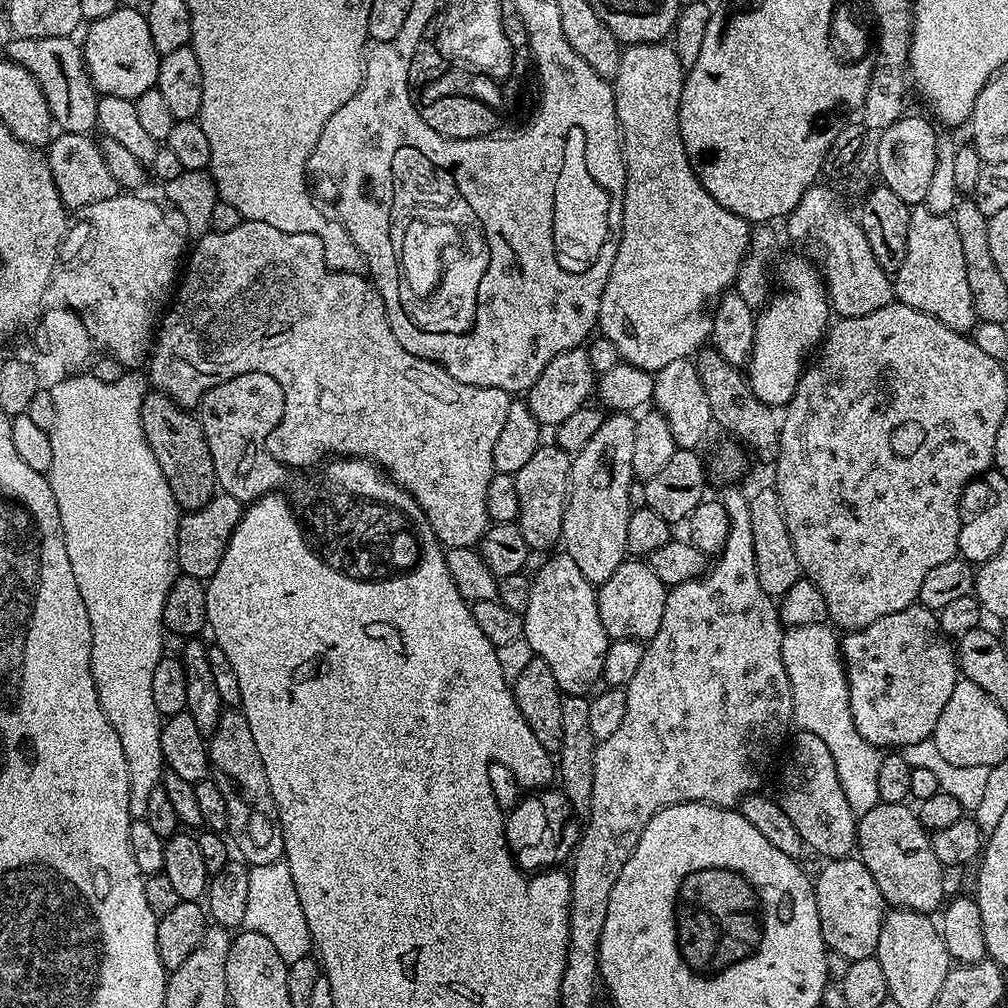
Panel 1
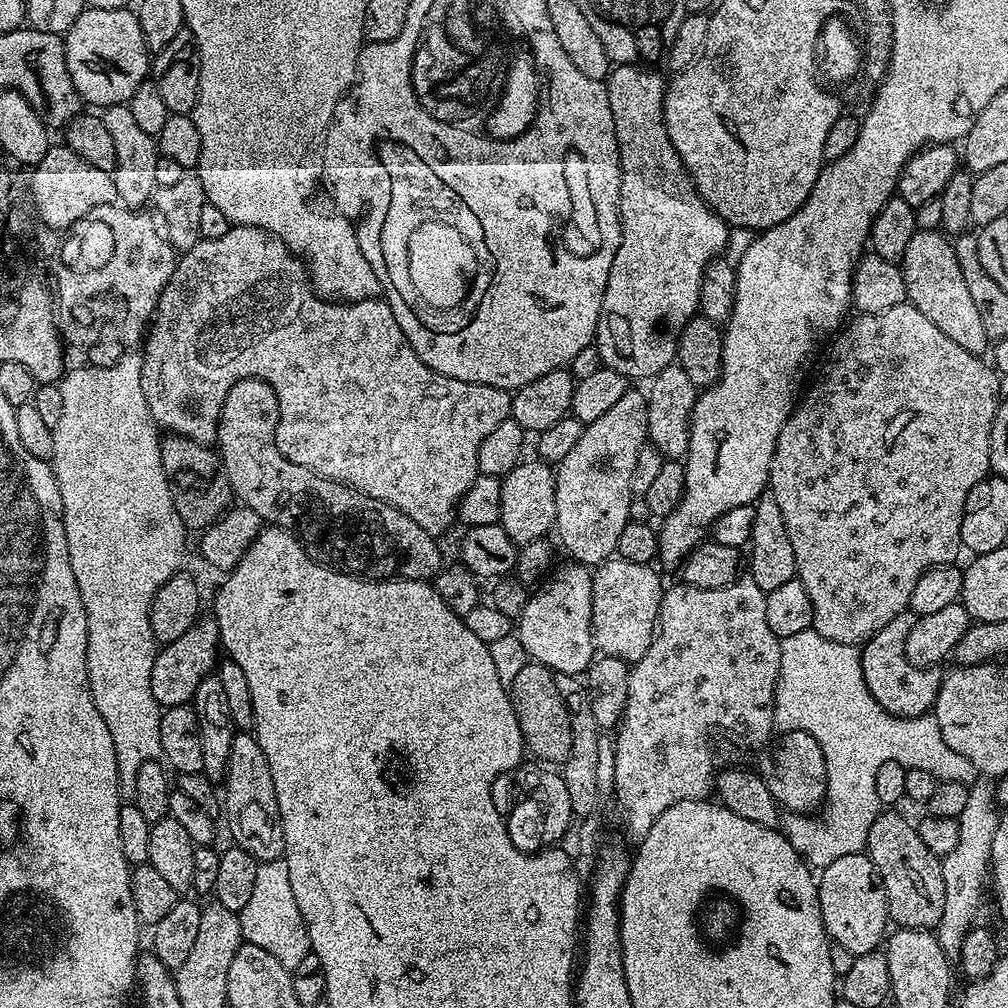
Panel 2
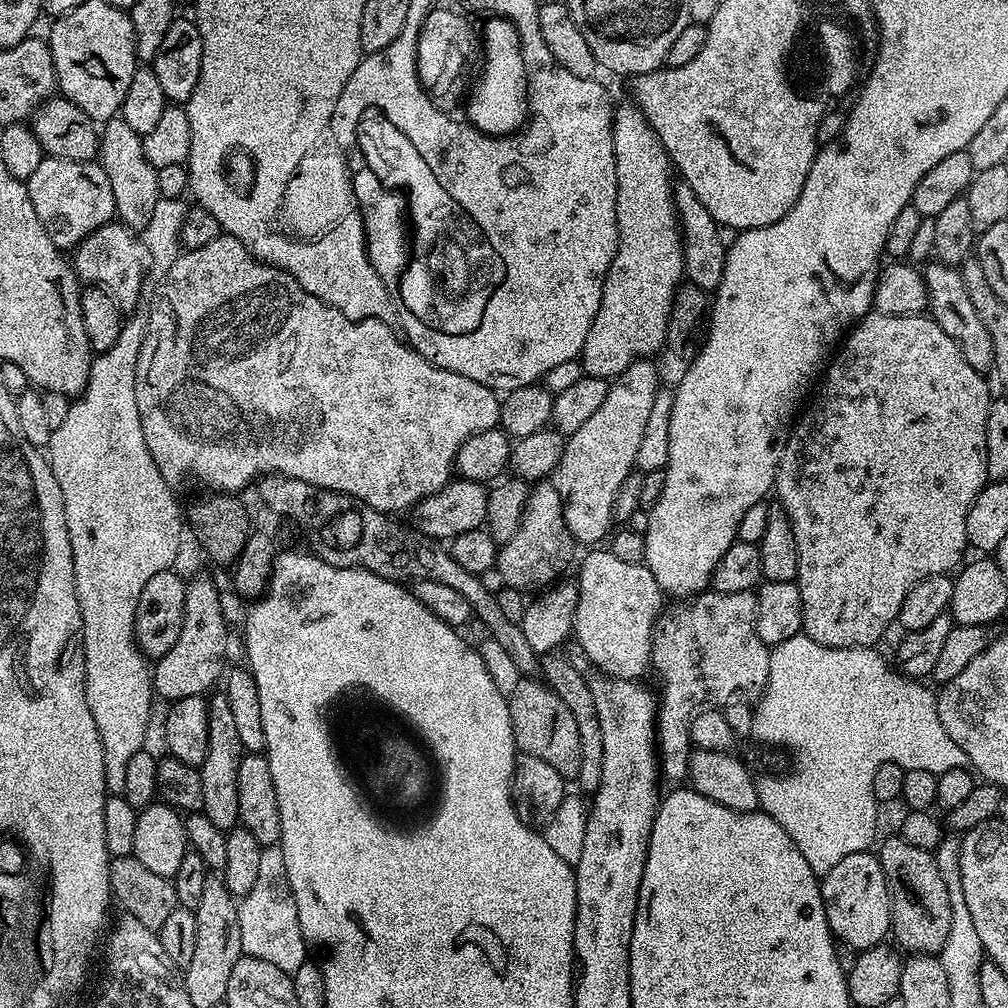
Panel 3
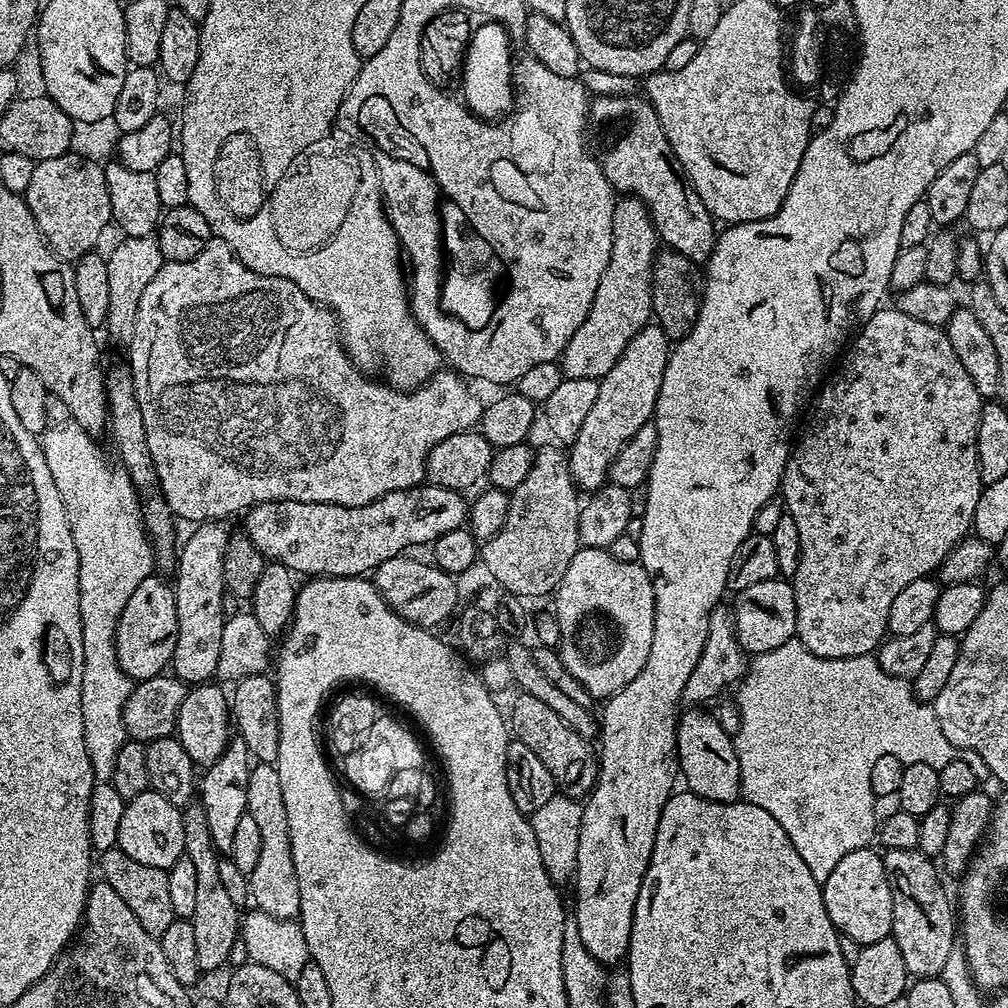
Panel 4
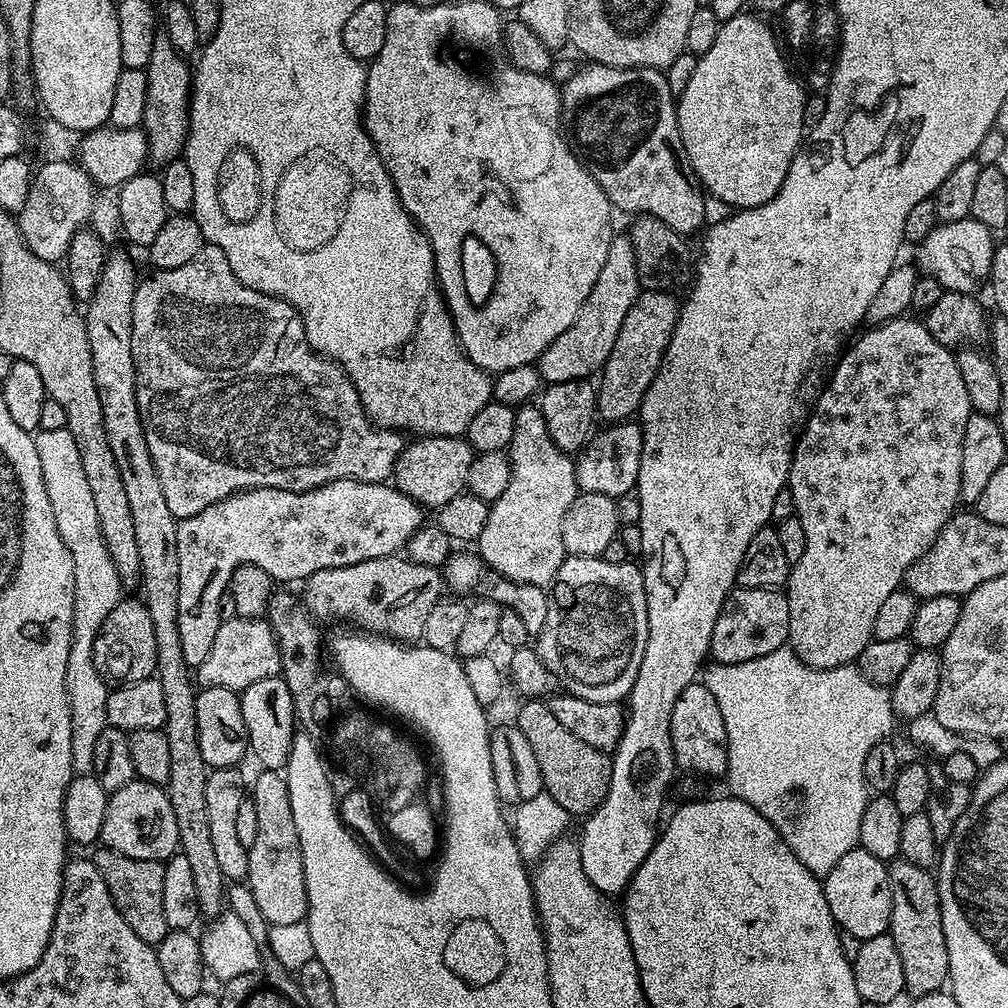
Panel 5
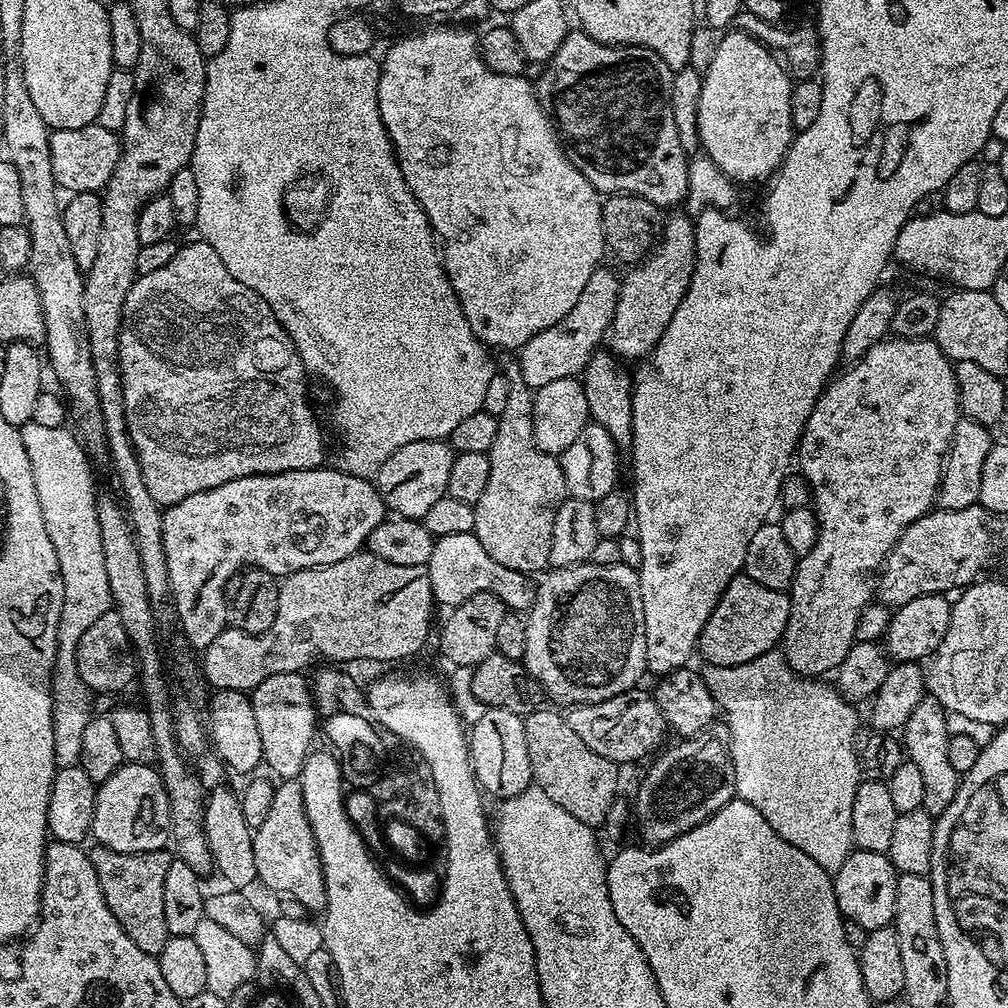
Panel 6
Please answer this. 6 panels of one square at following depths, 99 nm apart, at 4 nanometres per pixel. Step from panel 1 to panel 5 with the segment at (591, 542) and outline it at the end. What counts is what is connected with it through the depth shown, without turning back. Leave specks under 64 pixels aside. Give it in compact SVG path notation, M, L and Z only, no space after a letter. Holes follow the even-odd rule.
M641 291L634 306L630 306L630 314L626 314L626 322L622 322L622 330L618 330L614 350L610 350L610 358L598 376L596 414L601 421L628 422L639 413L642 398L662 366L666 346L670 346L680 316L680 304L676 298L670 292Z

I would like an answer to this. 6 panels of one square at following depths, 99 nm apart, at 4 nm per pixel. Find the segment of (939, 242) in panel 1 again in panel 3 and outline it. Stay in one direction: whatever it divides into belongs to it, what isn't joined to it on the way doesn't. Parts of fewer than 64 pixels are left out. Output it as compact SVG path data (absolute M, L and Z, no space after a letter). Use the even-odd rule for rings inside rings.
M932 262L923 269L922 275L928 291L927 311L932 319L938 322L938 326L942 326L950 338L956 340L957 346L962 350L962 358L966 358L974 370L991 373L994 368L994 345L990 343L990 333L986 326L982 326L982 318L978 318L974 305L970 303L970 297L966 294L966 282L962 282L959 267Z

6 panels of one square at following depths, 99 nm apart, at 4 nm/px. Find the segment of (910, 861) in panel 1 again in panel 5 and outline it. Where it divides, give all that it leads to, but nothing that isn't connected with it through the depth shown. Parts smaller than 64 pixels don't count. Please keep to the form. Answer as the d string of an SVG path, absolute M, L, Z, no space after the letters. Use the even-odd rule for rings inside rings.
M903 858L891 861L888 877L892 887L892 913L888 932L898 946L902 958L902 974L906 992L913 998L934 994L949 983L946 934L942 930L942 906L937 877L922 866Z

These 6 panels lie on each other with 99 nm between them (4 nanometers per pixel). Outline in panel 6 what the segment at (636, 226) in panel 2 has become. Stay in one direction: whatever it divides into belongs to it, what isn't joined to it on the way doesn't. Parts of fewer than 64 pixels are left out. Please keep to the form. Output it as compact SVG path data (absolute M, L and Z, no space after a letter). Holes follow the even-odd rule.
M593 267L590 282L586 282L586 290L578 298L574 310L566 314L554 326L534 334L518 349L521 378L530 389L547 386L557 378L567 376L579 377L590 362L590 358L605 343L612 327L614 310L620 293L619 275L615 276L608 268Z

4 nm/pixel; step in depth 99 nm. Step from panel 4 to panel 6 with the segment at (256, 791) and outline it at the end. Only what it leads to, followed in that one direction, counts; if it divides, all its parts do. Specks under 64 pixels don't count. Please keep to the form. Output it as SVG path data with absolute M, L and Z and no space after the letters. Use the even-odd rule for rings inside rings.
M299 779L280 780L276 784L270 810L266 813L262 826L253 831L252 841L257 881L261 885L264 883L272 892L281 892L282 895L297 900L302 907L309 908L304 909L309 913L323 913L326 902L324 875L316 849L316 839L306 818Z

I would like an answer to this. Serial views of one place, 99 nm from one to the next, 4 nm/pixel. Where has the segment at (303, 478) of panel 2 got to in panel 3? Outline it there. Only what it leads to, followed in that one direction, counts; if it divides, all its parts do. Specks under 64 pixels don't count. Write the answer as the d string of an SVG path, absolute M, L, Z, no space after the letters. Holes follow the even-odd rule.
M269 474L259 481L258 487L265 506L274 515L285 516L304 535L311 555L320 557L330 566L364 568L387 580L429 580L452 587L470 602L475 619L486 622L487 635L496 639L497 646L508 655L509 662L520 674L540 672L541 657L531 648L521 625L506 618L506 613L498 607L496 592L488 589L481 577L454 562L451 551L441 541L417 532L407 523L399 524L395 515L374 510L374 506L366 506L366 502L358 498L341 492L325 492L298 478Z

